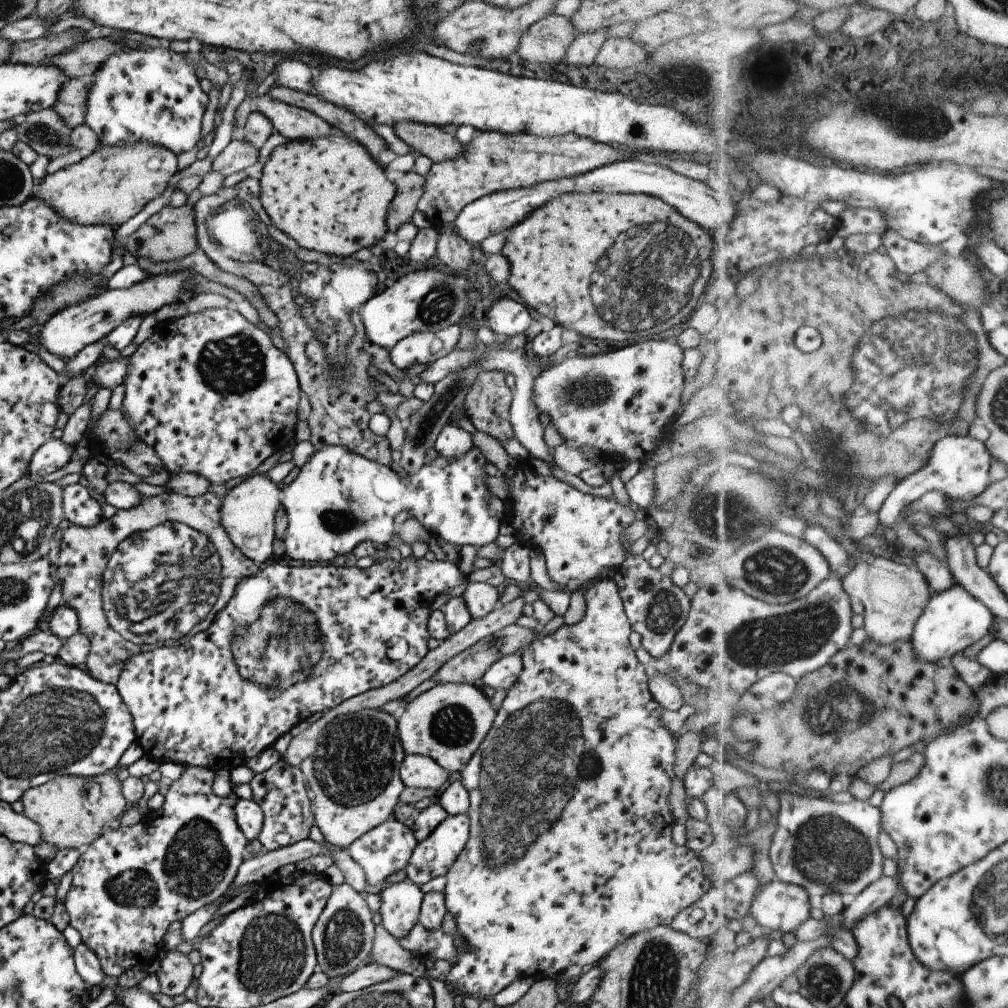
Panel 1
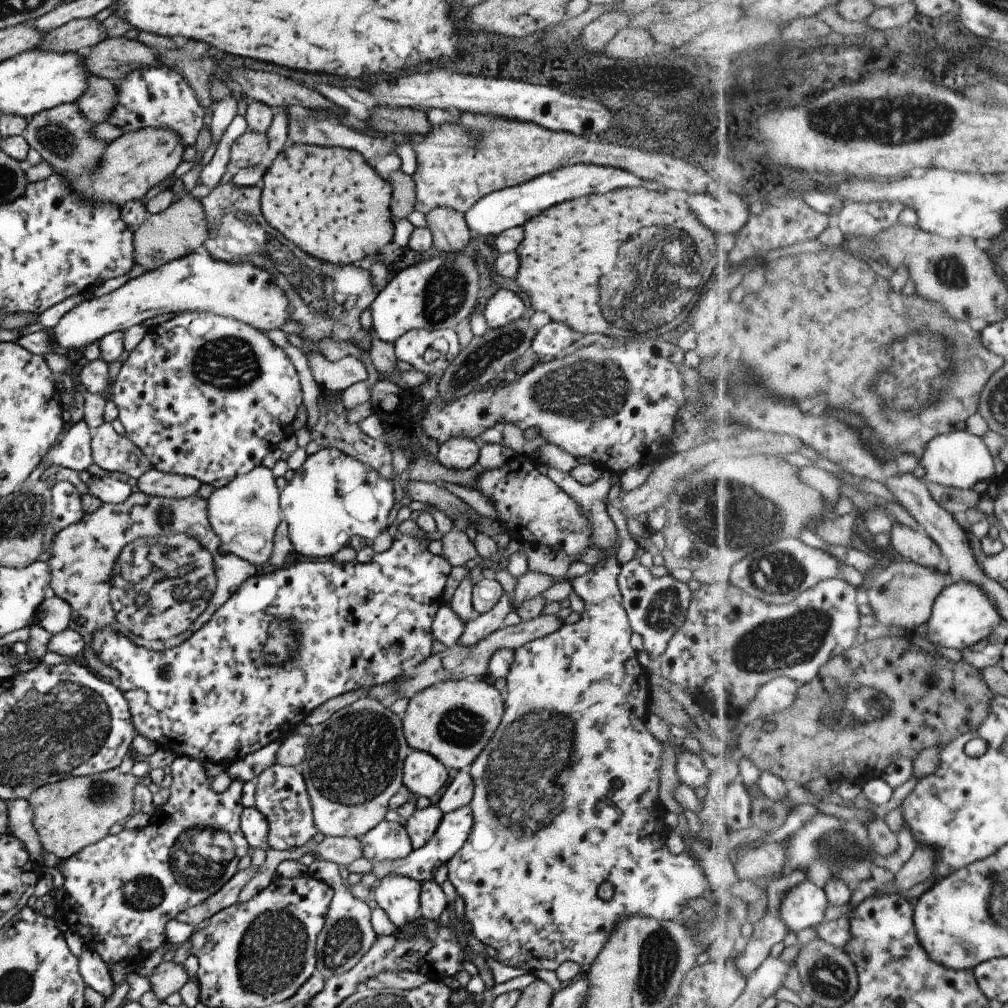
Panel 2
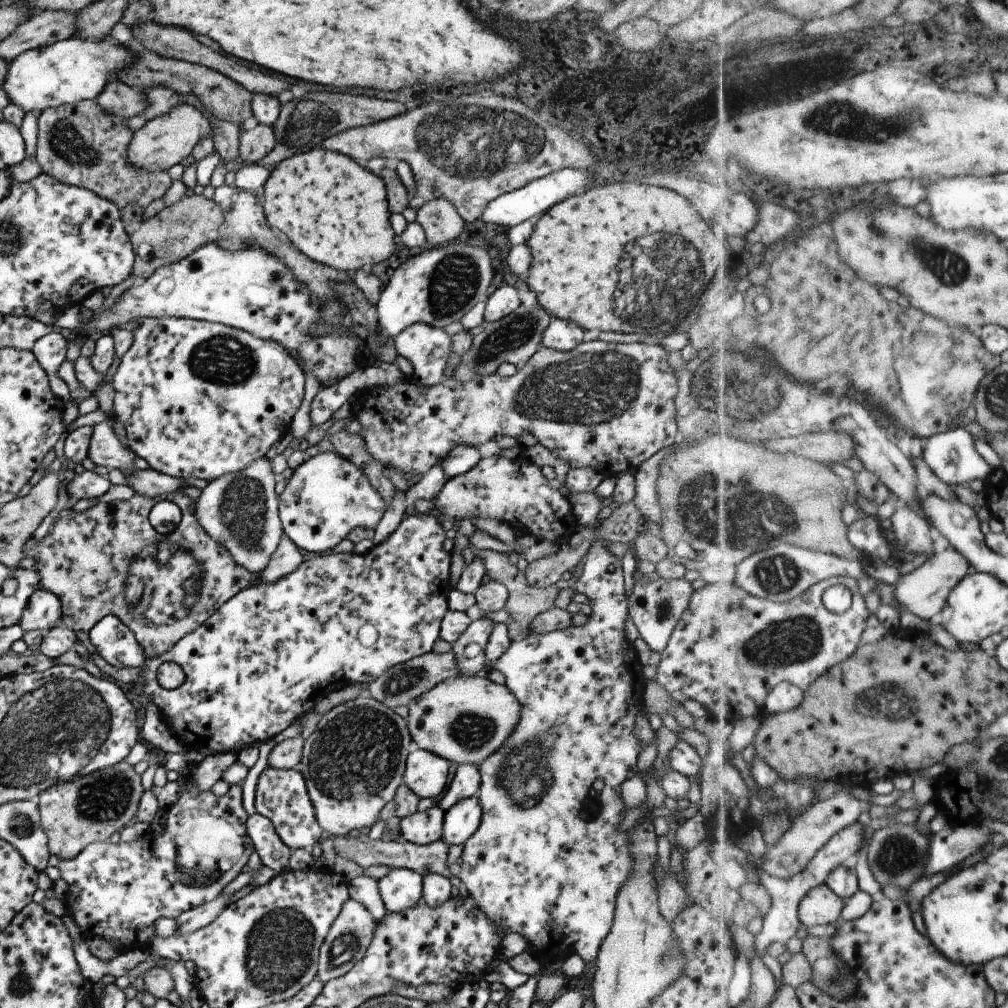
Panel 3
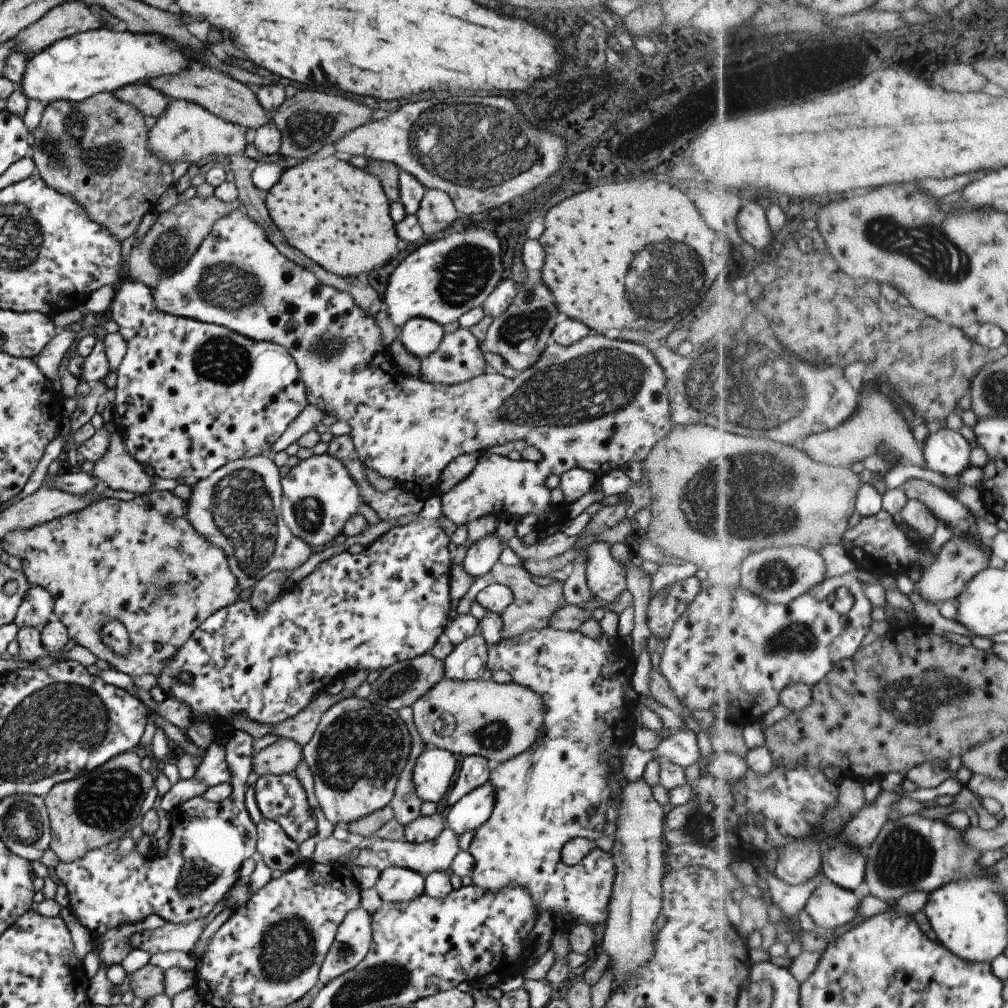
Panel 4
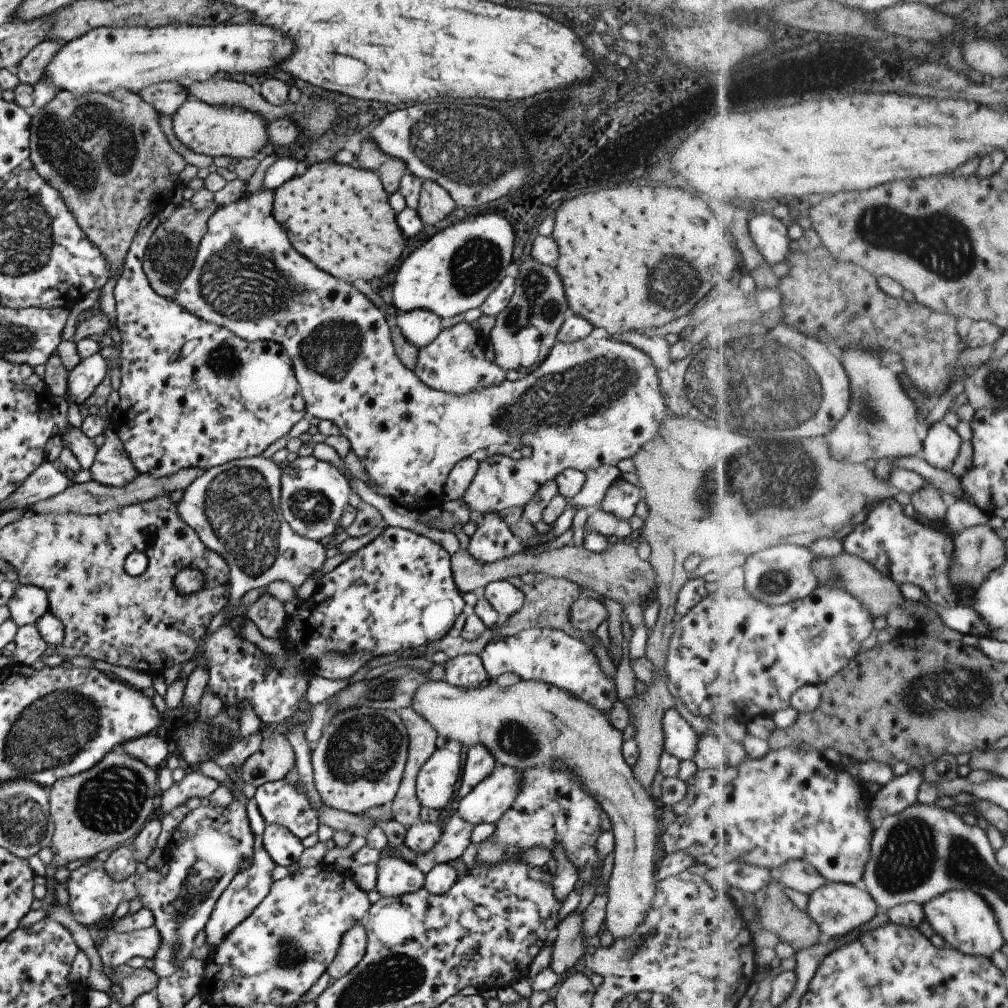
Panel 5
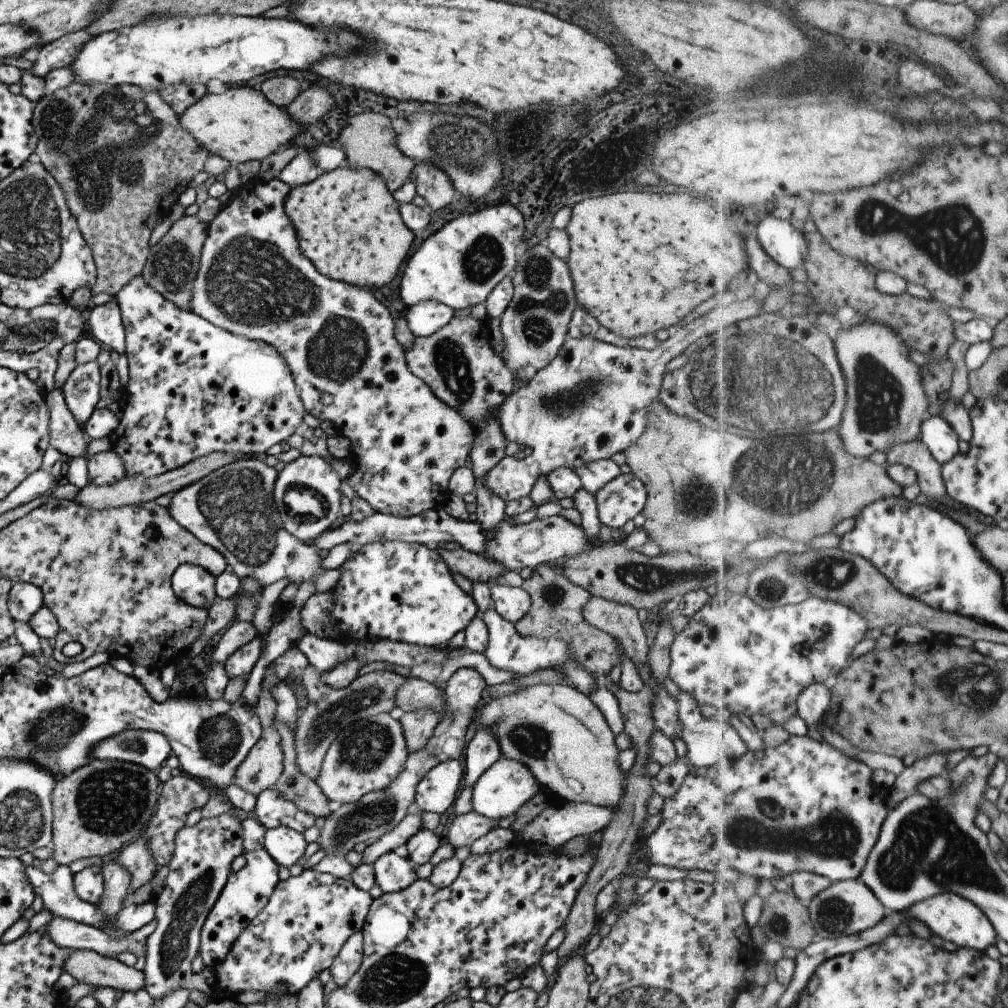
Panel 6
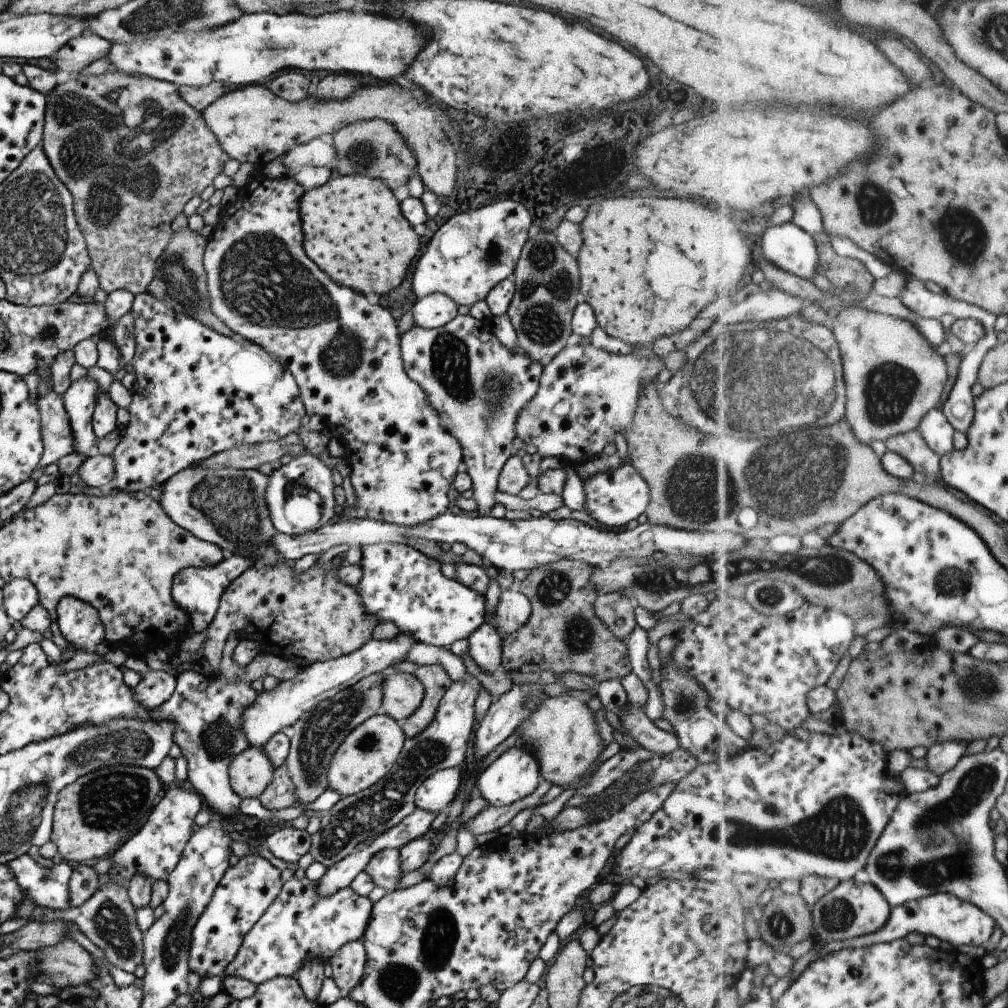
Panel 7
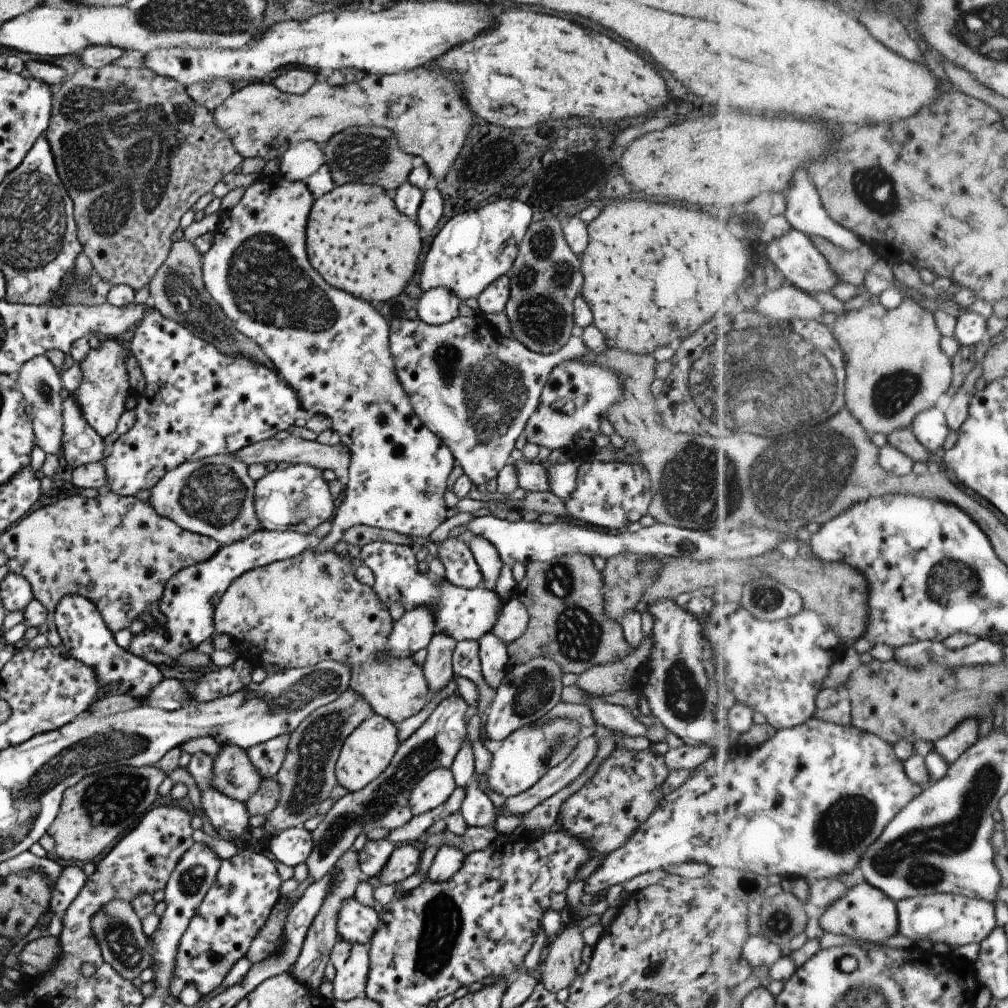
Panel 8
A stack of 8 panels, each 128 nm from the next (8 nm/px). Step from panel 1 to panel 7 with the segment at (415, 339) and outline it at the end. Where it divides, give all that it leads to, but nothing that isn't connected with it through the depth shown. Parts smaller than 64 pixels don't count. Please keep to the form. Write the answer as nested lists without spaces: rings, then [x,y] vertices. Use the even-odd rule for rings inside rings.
[[[431,293],[416,299],[410,311],[415,325],[434,329],[443,326],[457,315],[457,304],[443,293]]]

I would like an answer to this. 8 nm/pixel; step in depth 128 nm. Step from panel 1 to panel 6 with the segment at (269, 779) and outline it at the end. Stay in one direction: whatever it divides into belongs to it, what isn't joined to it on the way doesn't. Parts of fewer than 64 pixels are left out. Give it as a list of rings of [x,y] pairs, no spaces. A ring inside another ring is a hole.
[[[273,788],[263,789],[256,796],[253,811],[266,829],[285,826],[302,833],[313,825],[315,819],[311,813],[298,809]]]

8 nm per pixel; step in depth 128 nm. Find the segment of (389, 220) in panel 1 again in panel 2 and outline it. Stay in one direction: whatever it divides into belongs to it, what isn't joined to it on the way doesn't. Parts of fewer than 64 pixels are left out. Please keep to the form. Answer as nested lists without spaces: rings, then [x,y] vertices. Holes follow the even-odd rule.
[[[391,172],[387,181],[391,186],[391,202],[389,212],[392,219],[406,219],[414,213],[415,182],[413,176],[400,172]]]

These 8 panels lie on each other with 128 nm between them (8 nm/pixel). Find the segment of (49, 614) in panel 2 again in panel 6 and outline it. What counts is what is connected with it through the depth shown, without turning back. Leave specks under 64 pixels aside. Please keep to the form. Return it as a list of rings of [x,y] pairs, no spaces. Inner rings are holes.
[[[25,581],[13,582],[6,600],[7,614],[15,623],[27,623],[29,617],[43,604],[39,588]]]

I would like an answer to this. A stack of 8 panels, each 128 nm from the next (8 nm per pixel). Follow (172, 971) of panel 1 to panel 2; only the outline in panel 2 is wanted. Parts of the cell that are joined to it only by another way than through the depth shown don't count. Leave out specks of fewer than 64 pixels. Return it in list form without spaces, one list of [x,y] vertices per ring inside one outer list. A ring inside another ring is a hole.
[[[170,961],[155,966],[148,979],[155,998],[164,1001],[169,995],[177,993],[188,977],[182,964]]]

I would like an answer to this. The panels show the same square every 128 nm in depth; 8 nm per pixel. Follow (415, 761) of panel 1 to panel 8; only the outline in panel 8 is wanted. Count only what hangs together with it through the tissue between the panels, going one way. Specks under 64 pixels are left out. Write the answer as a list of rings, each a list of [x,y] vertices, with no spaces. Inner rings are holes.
[[[449,768],[431,769],[410,790],[407,799],[408,810],[412,815],[429,812],[443,804],[455,787],[454,778]]]

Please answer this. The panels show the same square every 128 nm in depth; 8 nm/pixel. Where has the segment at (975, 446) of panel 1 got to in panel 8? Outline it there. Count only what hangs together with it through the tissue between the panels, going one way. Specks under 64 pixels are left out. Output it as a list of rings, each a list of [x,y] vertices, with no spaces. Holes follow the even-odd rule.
[[[933,407],[920,412],[911,426],[915,436],[928,448],[929,452],[939,456],[943,452],[945,438],[949,436],[946,413]]]

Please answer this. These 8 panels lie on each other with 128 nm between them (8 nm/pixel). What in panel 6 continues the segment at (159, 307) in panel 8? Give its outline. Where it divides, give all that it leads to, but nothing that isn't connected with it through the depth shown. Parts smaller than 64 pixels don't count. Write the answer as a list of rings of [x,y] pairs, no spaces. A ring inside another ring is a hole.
[[[183,215],[158,242],[149,247],[148,259],[140,274],[146,285],[182,309],[190,310],[188,304],[191,300],[192,282],[197,274],[198,258],[206,237],[206,228],[207,224],[199,222],[196,215]]]

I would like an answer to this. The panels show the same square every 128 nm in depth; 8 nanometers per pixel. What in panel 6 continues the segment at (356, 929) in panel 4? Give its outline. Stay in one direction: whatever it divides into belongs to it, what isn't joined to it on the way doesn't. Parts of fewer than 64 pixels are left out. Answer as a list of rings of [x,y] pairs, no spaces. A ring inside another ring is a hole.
[[[352,934],[341,945],[328,971],[337,987],[344,985],[359,968],[362,959],[362,934]]]

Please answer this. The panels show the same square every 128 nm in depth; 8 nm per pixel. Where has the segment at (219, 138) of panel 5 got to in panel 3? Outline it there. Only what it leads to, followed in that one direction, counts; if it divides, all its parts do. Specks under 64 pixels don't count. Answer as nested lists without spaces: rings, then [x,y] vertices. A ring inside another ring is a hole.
[[[181,103],[164,115],[159,115],[147,122],[132,134],[126,155],[128,161],[142,171],[167,171],[191,154],[191,149],[200,138],[210,136],[209,119],[189,103]]]

